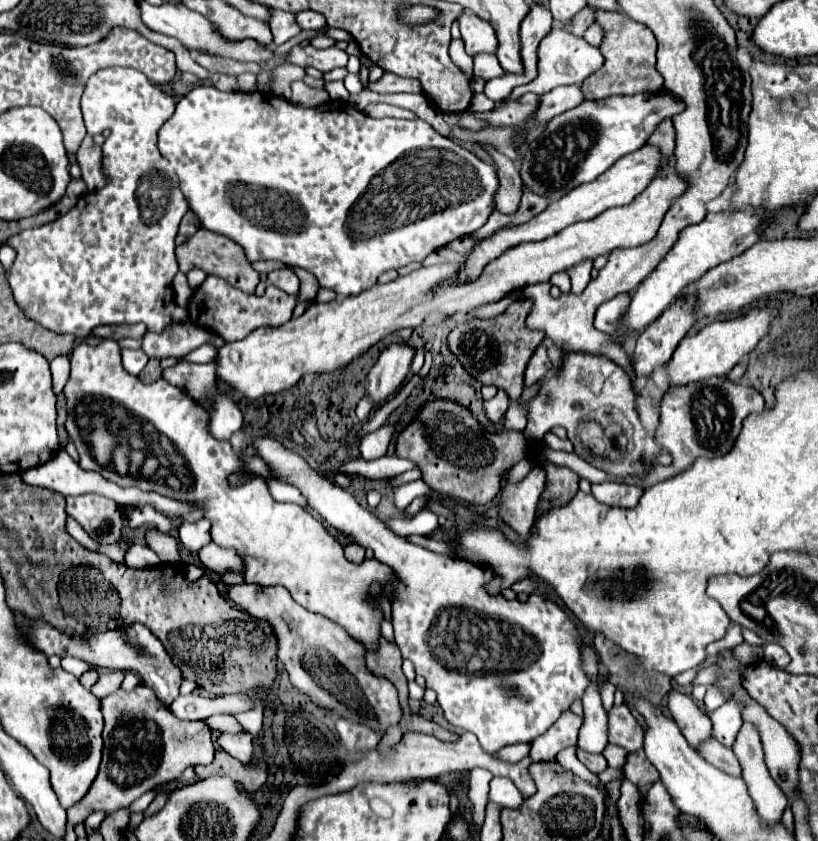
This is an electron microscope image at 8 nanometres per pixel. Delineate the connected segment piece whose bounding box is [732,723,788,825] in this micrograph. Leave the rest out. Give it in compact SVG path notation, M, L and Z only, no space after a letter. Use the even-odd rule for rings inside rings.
M744 723L738 737L736 737L736 743L732 747L734 755L738 757L740 761L740 767L742 767L742 779L746 781L746 787L748 787L748 793L754 801L754 807L760 815L760 821L762 825L776 825L780 819L782 819L782 813L784 813L784 807L786 807L786 797L782 793L782 789L774 783L774 779L770 777L766 765L764 765L764 751L762 751L762 743L760 743L760 737L758 737L758 731L752 723Z

